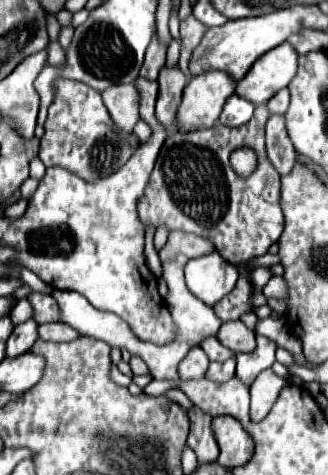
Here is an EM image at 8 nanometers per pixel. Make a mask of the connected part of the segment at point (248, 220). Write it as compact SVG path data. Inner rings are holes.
M259 104L253 118L239 128L217 124L193 132L171 132L159 152L145 196L139 202L139 216L145 226L153 224L157 228L165 224L169 230L199 234L211 240L217 252L241 272L237 288L213 306L213 310L219 312L217 316L221 322L239 320L253 310L251 296L255 294L255 288L251 276L243 276L243 266L249 260L263 256L283 232L279 174L265 152L267 118L267 104ZM239 146L251 146L259 156L259 166L249 178L239 178L229 166L229 154Z

